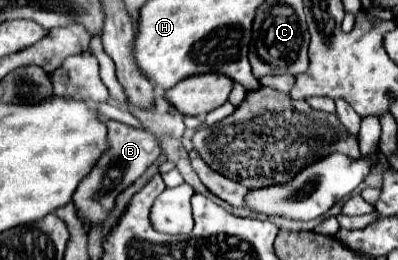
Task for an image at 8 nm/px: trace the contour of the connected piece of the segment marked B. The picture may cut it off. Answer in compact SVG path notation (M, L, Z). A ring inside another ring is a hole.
M108 121L108 139L110 139L110 149L98 159L96 167L92 169L92 175L88 175L88 179L84 179L84 183L80 183L80 187L76 189L76 193L72 197L78 217L84 219L88 223L88 227L100 225L106 219L106 215L114 209L116 197L126 187L130 187L134 181L138 181L144 175L144 171L160 155L158 139L152 133L148 133L144 129L128 127L118 121Z

